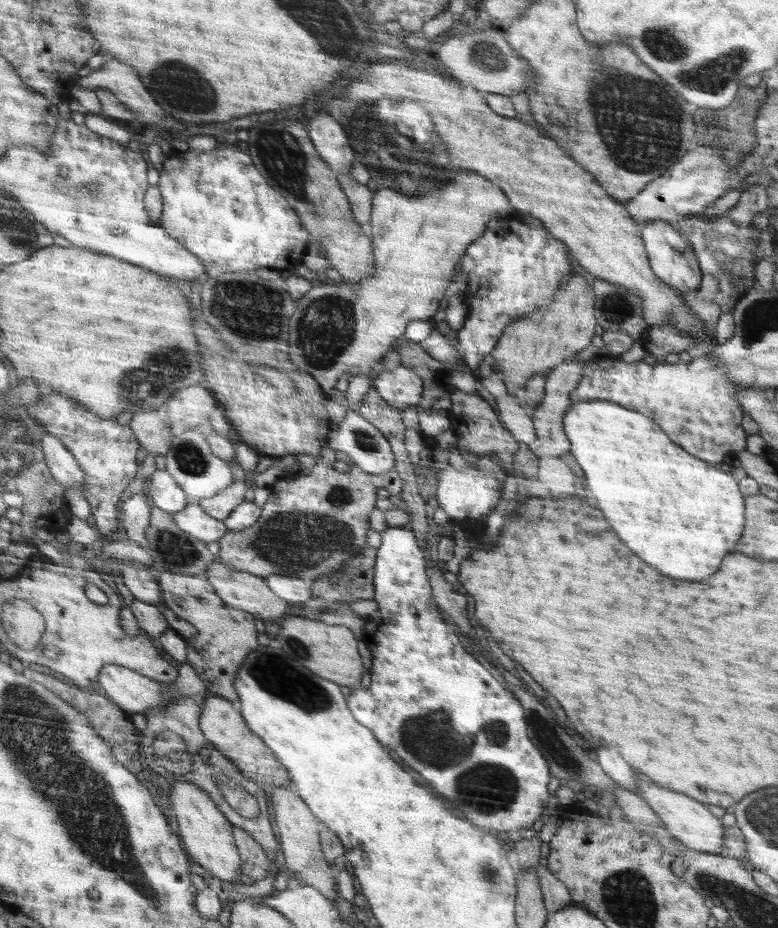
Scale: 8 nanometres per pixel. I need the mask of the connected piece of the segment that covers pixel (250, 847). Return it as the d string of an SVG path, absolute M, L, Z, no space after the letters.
M238 825L234 827L234 834L241 850L242 875L245 874L255 881L266 878L272 862L264 847L249 831L242 830Z

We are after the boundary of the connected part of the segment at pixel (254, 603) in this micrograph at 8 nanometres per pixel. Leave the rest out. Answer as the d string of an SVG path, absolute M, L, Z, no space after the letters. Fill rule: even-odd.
M222 560L212 564L205 573L209 581L214 584L218 595L222 596L222 599L232 607L244 609L250 614L258 615L262 619L275 619L281 621L286 617L286 609L291 605L286 600L279 598L272 590L268 587L264 577L260 575L250 574L242 570L236 570L228 567Z

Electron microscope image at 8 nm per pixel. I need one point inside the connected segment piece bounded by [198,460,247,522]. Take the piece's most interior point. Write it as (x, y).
(221, 506)

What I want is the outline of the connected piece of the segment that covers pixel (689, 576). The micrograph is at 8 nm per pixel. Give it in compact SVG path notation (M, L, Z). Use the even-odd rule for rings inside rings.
M590 400L571 404L564 414L562 422L564 433L570 441L569 452L574 455L585 474L584 481L587 483L587 491L591 500L594 504L602 506L602 510L606 510L606 518L610 518L610 522L614 522L614 530L618 530L618 534L622 534L622 538L626 538L626 546L630 546L630 550L634 550L640 558L646 558L646 562L650 562L650 566L654 566L656 570L662 570L662 574L666 574L670 578L678 578L678 580L702 582L720 570L722 558L726 554L734 552L734 546L738 544L738 540L741 540L740 536L743 536L745 528L745 496L740 494L738 482L728 472L722 472L720 468L714 468L714 466L706 464L706 461L694 458L692 454L684 452L680 446L672 444L668 440L668 436L658 428L658 424L654 426L654 422L650 418L646 418L634 410L626 410L624 406L620 406L618 403L606 400Z

